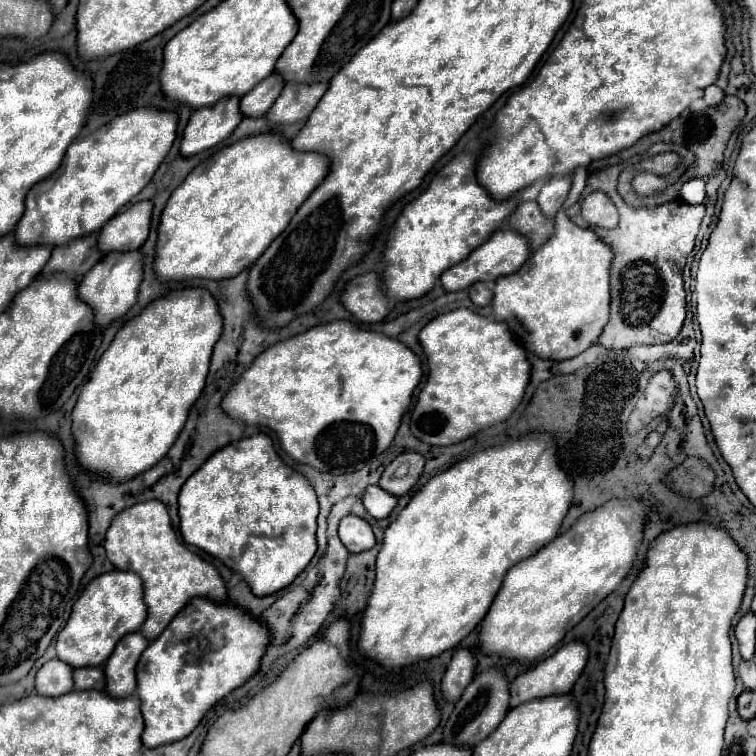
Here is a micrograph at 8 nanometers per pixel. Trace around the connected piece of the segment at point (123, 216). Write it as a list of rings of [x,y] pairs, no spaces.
[[[138,202],[132,208],[128,208],[128,212],[120,212],[118,216],[114,216],[114,220],[110,220],[110,224],[106,224],[106,228],[102,228],[102,232],[98,234],[98,250],[106,256],[108,252],[132,252],[138,250],[148,232],[150,232],[150,214],[152,214],[152,204],[150,202]]]

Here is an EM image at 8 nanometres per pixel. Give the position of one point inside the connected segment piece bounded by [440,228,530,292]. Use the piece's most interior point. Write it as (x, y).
(506, 251)

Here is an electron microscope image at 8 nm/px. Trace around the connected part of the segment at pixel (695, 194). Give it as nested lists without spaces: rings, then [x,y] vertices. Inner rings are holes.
[[[692,178],[688,180],[682,190],[682,200],[684,202],[690,202],[690,204],[704,204],[704,198],[706,198],[706,192],[704,192],[704,180],[702,178]]]

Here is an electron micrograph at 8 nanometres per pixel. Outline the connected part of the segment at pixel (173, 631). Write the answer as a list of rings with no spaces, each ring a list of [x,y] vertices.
[[[202,596],[190,600],[184,606],[184,610],[180,610],[174,616],[172,624],[166,626],[166,632],[162,632],[156,640],[148,644],[136,666],[136,678],[138,678],[136,692],[138,698],[142,700],[142,716],[144,716],[144,734],[142,734],[144,746],[156,748],[186,738],[218,700],[226,698],[232,690],[240,688],[260,670],[260,660],[266,652],[266,646],[270,644],[270,636],[272,630],[240,606],[230,604],[230,624],[228,624],[228,602],[216,602]]]

